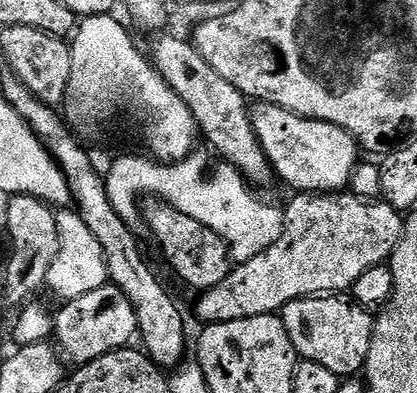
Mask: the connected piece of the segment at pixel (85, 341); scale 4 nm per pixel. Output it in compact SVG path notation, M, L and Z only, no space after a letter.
M110 282L82 297L65 300L61 305L62 308L55 312L53 332L55 340L57 336L56 343L60 351L69 360L73 359L74 365L89 364L103 358L103 354L128 348L138 335L136 311L132 308L132 303L123 290Z

